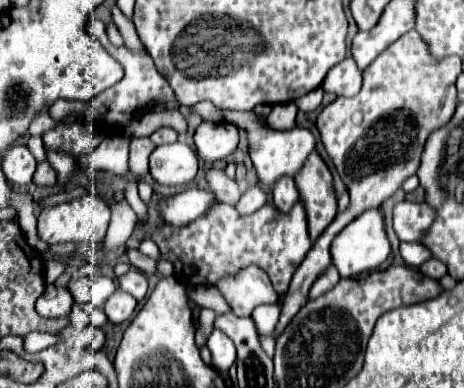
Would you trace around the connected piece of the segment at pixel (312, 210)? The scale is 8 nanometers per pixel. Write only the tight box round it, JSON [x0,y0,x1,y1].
[295,152,337,240]

